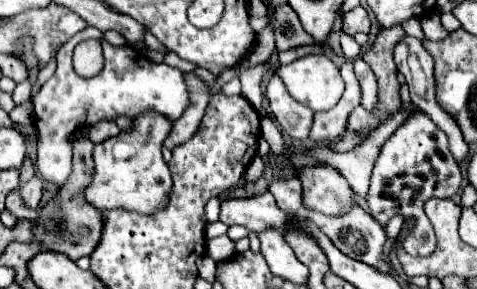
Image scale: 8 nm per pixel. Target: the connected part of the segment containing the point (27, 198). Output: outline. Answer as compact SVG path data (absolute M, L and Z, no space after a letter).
M34 176L30 182L26 182L26 184L20 188L20 192L22 192L22 198L24 198L24 202L26 202L28 206L38 208L40 198L42 198L42 180L40 180L38 176Z

